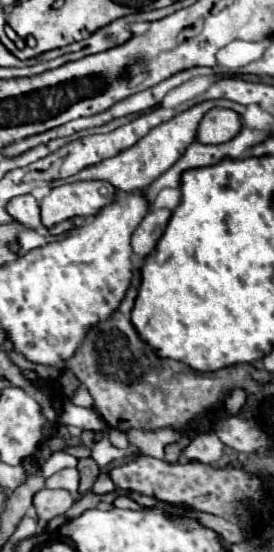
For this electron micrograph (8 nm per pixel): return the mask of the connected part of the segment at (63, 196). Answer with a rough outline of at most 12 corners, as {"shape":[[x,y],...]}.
{"shape":[[106,181],[54,187],[40,201],[46,229],[92,217],[114,201]]}

